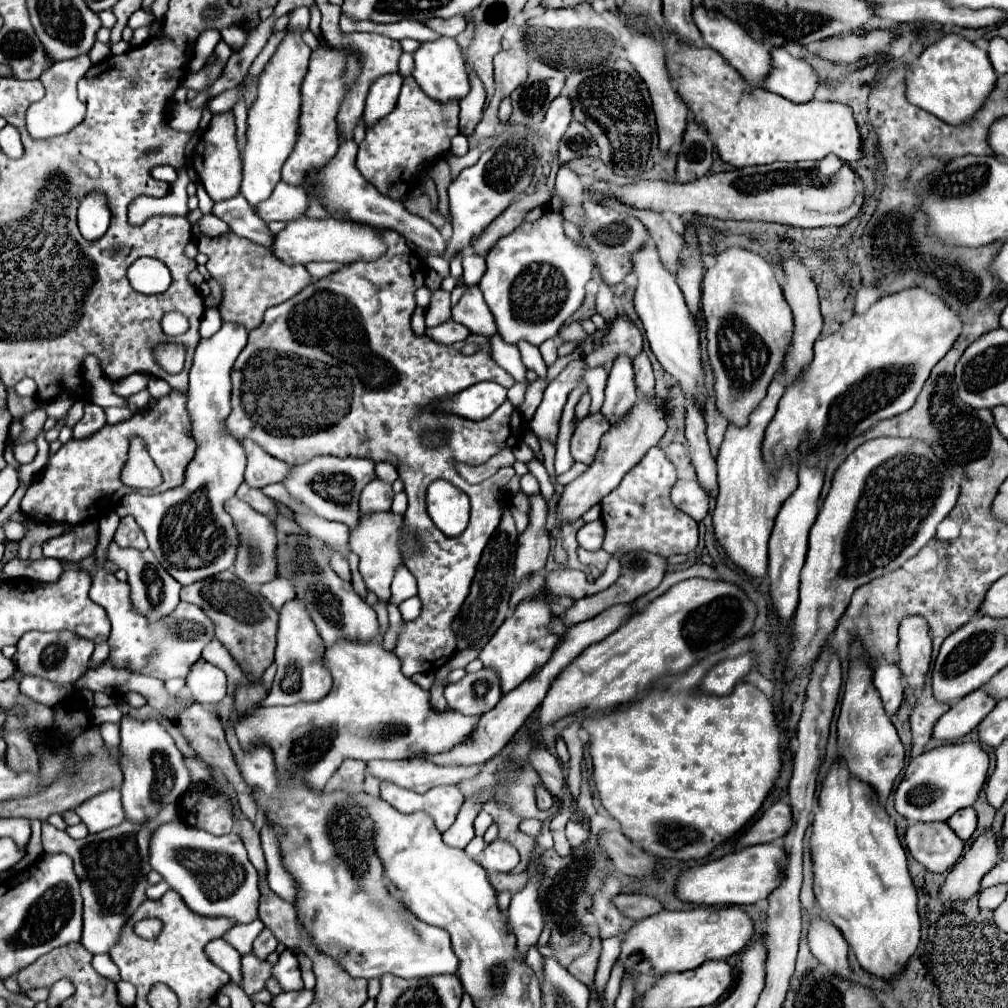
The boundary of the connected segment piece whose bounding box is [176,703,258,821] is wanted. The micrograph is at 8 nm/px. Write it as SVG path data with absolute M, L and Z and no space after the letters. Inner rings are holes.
M192 703L190 707L186 707L186 711L182 711L182 715L178 715L178 723L176 723L178 731L184 735L184 739L188 741L190 749L206 763L210 763L210 767L222 771L222 775L228 779L228 783L234 787L236 795L238 795L238 805L240 805L240 811L250 819L254 821L256 819L256 813L258 813L258 805L254 801L254 795L252 795L252 789L244 783L242 775L240 775L240 769L236 767L236 761L232 757L232 751L226 743L226 737L224 737L224 727L222 727L222 721L218 717L218 713L214 713L212 709L206 709L206 705L200 705L200 703Z

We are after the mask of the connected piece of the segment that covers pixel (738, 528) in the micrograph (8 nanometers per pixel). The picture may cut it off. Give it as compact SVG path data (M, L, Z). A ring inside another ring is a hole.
M778 375L770 387L764 401L750 415L750 423L746 427L728 425L724 443L716 457L718 463L718 499L716 509L712 513L712 525L716 541L726 551L728 559L738 565L746 575L764 579L768 575L768 539L774 527L774 519L786 497L796 491L798 471L786 463L782 471L772 475L762 459L762 439L768 423L772 421L778 401L784 393L784 377Z

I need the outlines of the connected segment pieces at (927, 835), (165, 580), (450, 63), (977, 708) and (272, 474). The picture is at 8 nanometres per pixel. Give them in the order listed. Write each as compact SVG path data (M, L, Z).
M942 821L912 823L906 831L912 857L932 873L952 869L964 851L964 841Z
M112 541L110 547L106 549L106 559L116 563L118 567L122 567L128 573L128 585L132 589L132 603L150 621L158 621L158 619L170 615L176 609L176 605L180 603L178 595L180 595L182 585L174 577L168 575L168 571L156 561L156 557L150 549L138 551L138 549L132 549L132 547L118 547Z
M440 37L436 41L426 41L414 51L414 71L412 77L418 81L418 85L424 89L424 93L436 101L450 101L450 99L462 99L470 91L470 81L466 73L466 65L462 59L462 51L458 43L450 37Z
M982 689L968 693L966 697L958 699L934 725L932 737L942 743L958 741L960 737L968 735L978 723L994 709L996 701L988 697Z
M244 439L242 441L242 447L246 451L246 457L248 457L248 465L246 465L246 483L250 487L264 487L264 485L270 485L270 483L278 483L282 481L288 471L290 471L290 465L274 459L272 455L268 455L262 447L258 447L252 439Z

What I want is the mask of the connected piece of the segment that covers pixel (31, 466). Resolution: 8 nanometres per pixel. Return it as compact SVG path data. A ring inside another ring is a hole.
M44 433L38 437L38 455L36 455L36 459L32 461L32 463L28 463L28 465L20 465L18 467L18 477L20 477L20 481L26 485L26 487L30 487L38 477L40 477L40 473L42 473L42 469L46 467L46 463L48 463L48 443L44 441Z

